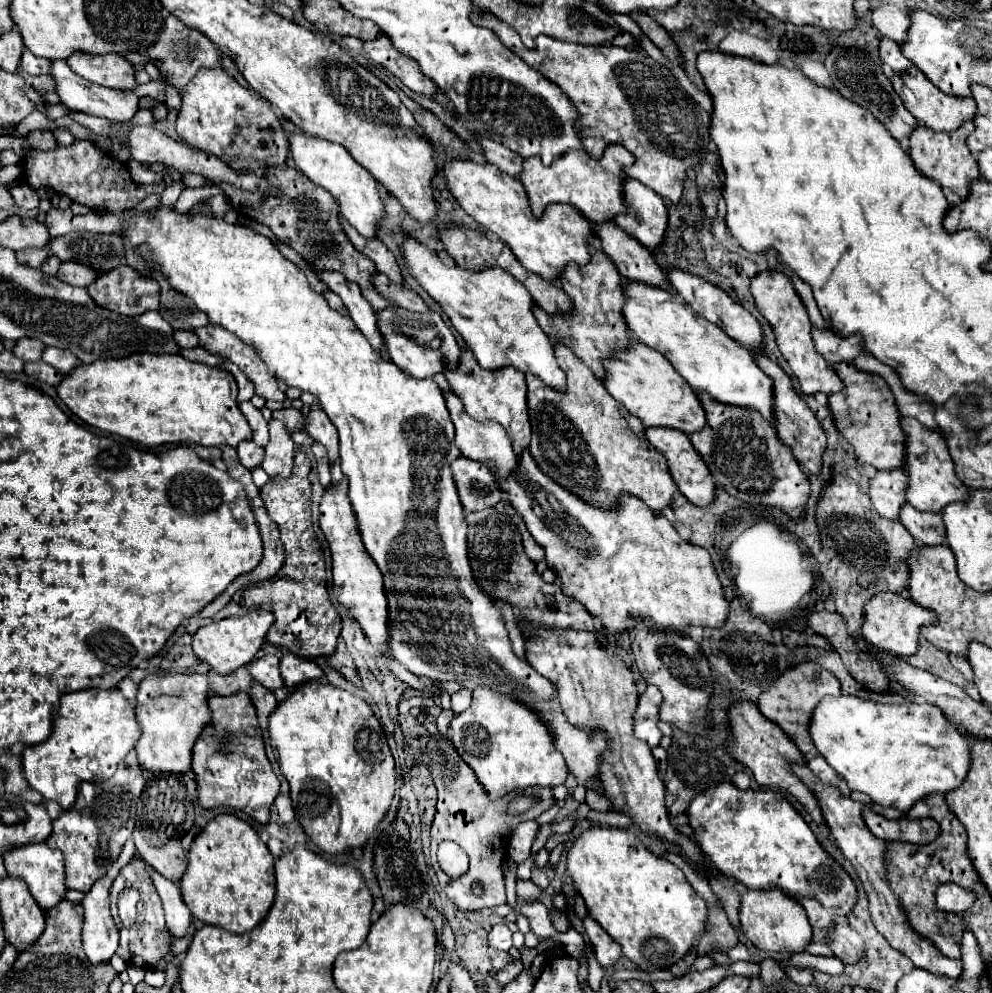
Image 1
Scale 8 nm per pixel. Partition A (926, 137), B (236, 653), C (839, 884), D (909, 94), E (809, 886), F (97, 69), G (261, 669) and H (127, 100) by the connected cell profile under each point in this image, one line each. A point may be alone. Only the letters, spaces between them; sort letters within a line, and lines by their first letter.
A
B
C E
D
F
G
H

